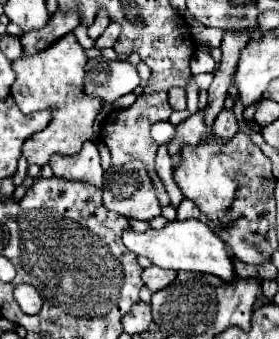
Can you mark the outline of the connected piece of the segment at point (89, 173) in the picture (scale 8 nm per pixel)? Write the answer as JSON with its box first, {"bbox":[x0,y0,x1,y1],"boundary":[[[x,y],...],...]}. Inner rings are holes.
{"bbox":[50,140,102,188],"boundary":[[[88,140],[78,156],[62,156],[54,154],[50,158],[50,166],[54,170],[54,176],[66,178],[66,180],[84,180],[98,188],[102,188],[102,166],[100,166],[100,154],[92,140]]]}

